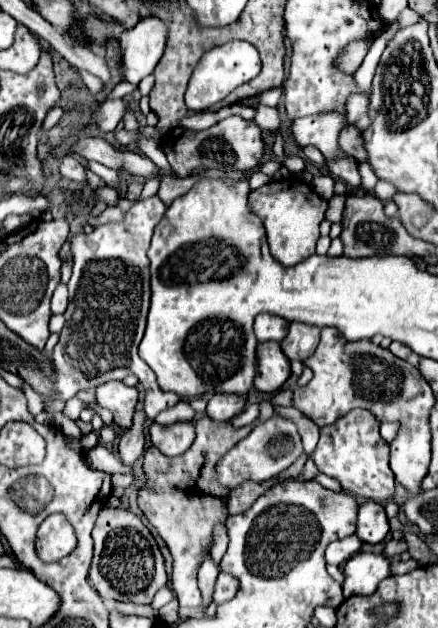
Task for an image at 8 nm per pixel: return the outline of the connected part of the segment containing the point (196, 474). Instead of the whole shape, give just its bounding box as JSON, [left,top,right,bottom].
[138,416,252,606]

